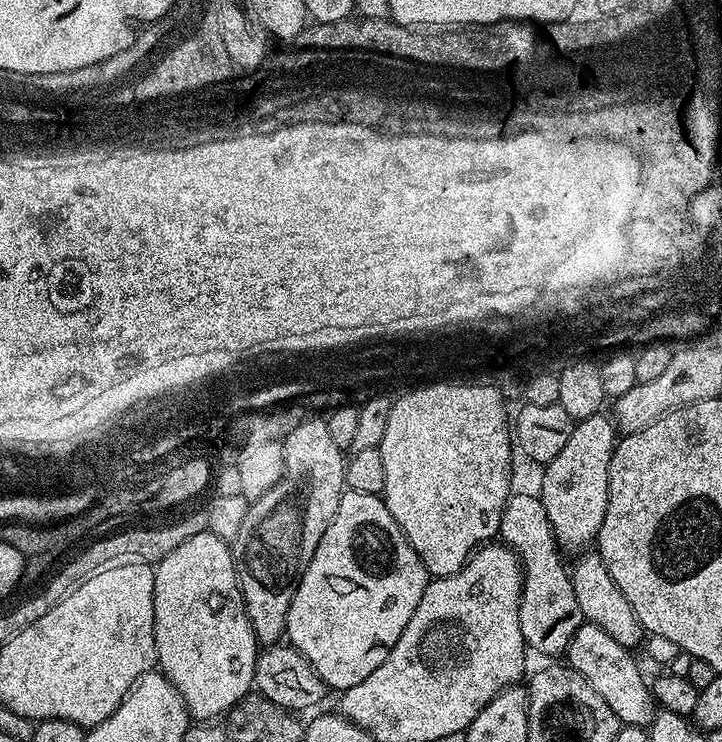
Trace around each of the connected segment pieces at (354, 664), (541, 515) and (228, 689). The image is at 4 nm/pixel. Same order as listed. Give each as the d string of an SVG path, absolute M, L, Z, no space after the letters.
M345 490L338 502L338 510L334 510L334 518L330 522L330 526L326 526L326 534L322 534L322 542L318 542L318 550L314 550L314 558L310 558L310 566L306 566L306 570L296 587L294 598L290 602L288 627L286 629L287 643L291 647L297 648L308 659L310 666L318 674L318 678L322 678L322 682L329 689L343 690L350 686L358 686L358 682L370 678L370 674L374 674L374 670L378 670L378 666L382 666L382 662L386 662L390 650L394 650L394 642L398 642L398 638L402 638L402 630L406 630L406 622L410 622L414 610L418 610L418 602L422 602L422 594L426 590L429 579L426 566L420 561L418 554L402 534L398 522L394 522L394 518L388 507L384 505L383 499L374 494Z
M518 492L508 497L498 536L522 561L524 585L518 610L522 638L531 651L533 648L544 656L556 656L559 652L561 655L567 653L570 638L574 638L581 624L585 623L584 615L582 610L578 610L569 565L564 565L565 557L556 545L550 518L546 518L539 495Z
M207 530L194 534L178 546L178 550L170 550L166 558L154 568L154 642L156 643L156 662L159 671L178 690L182 702L188 708L189 717L196 722L211 722L224 715L241 700L245 699L253 691L256 678L256 657L258 655L258 641L254 630L250 626L250 618L246 614L246 606L242 598L242 590L236 573L236 560L232 557L232 549L229 541L218 538Z

